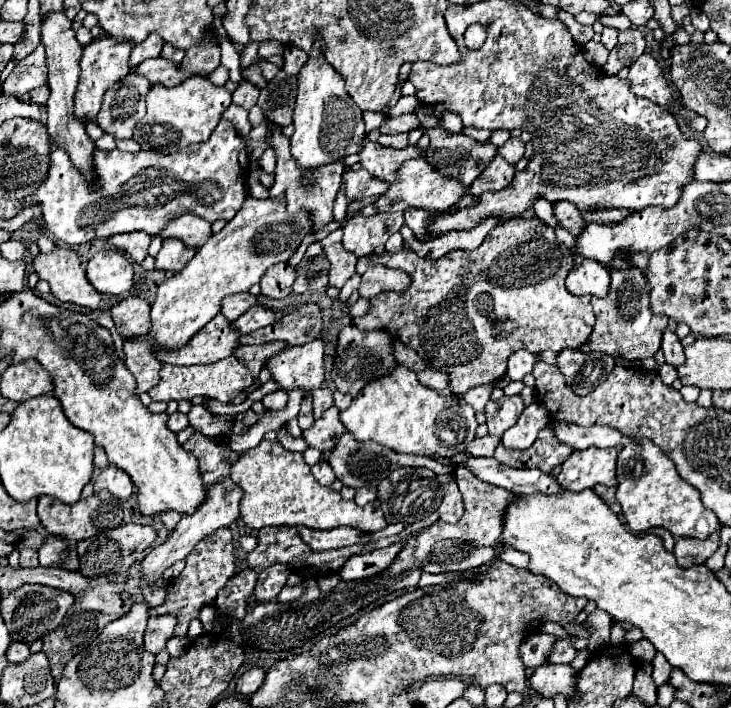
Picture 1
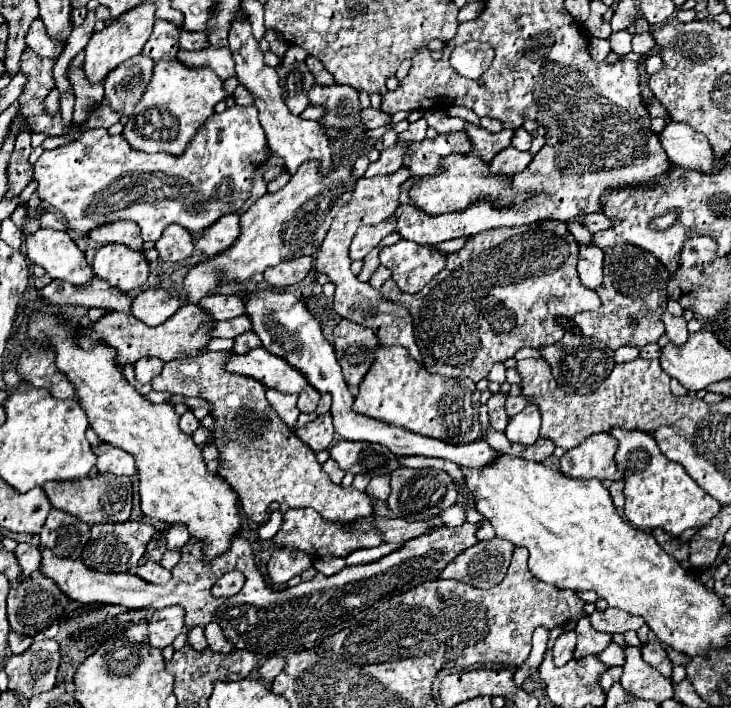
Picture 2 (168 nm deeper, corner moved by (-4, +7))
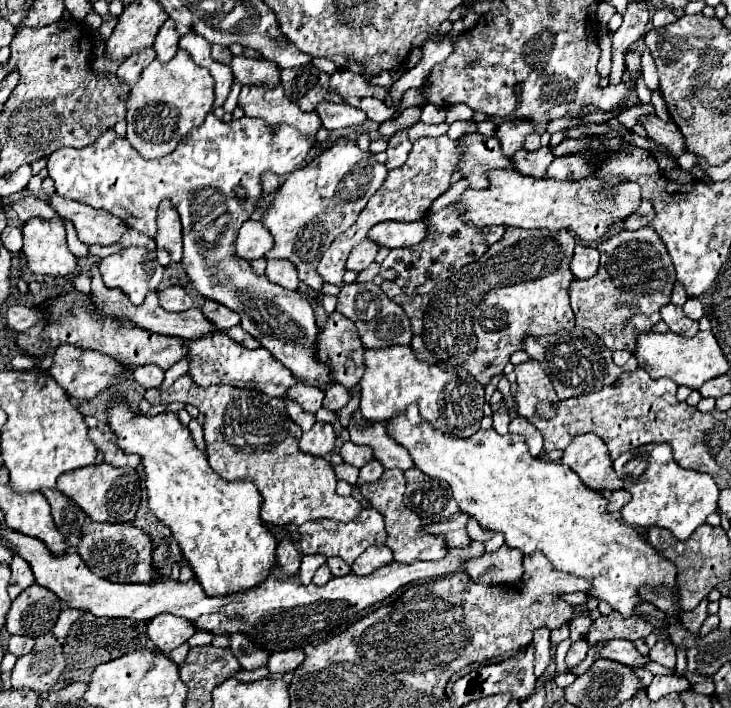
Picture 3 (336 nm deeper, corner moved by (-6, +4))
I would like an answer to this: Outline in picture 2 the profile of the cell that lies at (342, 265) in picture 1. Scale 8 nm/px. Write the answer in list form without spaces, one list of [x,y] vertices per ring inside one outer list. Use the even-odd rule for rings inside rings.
[[[402,165],[394,175],[386,175],[386,177],[372,177],[372,179],[366,179],[362,177],[360,181],[354,183],[354,189],[352,189],[352,197],[346,205],[340,207],[340,211],[336,213],[328,233],[326,233],[326,239],[324,243],[320,245],[318,249],[318,257],[316,257],[316,269],[320,273],[326,273],[330,277],[330,281],[336,285],[336,293],[334,293],[334,311],[348,319],[348,321],[354,321],[358,325],[364,325],[368,329],[372,329],[380,343],[384,347],[394,347],[394,345],[400,345],[404,349],[408,349],[410,357],[416,359],[420,365],[424,363],[422,361],[422,355],[420,355],[420,349],[416,347],[416,341],[414,341],[414,333],[412,333],[412,319],[410,319],[410,313],[404,309],[404,307],[398,307],[394,305],[392,301],[384,301],[380,297],[380,291],[370,287],[368,283],[362,283],[358,281],[358,277],[350,271],[350,255],[348,255],[348,247],[350,247],[350,241],[356,233],[356,229],[360,225],[366,225],[366,223],[380,223],[384,219],[388,219],[396,209],[398,209],[398,187],[402,181],[406,181],[410,177],[410,171]]]

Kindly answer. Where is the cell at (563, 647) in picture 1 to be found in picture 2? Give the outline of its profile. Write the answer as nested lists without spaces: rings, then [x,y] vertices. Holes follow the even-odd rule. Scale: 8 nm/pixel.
[[[588,617],[578,619],[576,635],[578,635],[578,643],[576,643],[576,649],[574,649],[574,657],[576,659],[582,659],[586,655],[596,655],[596,653],[604,651],[606,645],[612,641],[610,635],[598,633],[596,629],[592,629]]]

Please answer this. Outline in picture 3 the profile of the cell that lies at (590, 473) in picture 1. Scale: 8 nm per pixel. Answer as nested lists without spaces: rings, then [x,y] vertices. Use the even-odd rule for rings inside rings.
[[[596,434],[576,436],[562,454],[562,464],[570,466],[590,490],[620,490],[622,480],[612,468],[606,444]]]

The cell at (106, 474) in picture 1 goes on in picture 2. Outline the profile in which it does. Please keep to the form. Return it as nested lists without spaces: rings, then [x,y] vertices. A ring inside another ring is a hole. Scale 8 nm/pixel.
[[[100,443],[96,447],[96,453],[98,453],[98,463],[96,463],[98,473],[112,473],[112,475],[126,475],[126,477],[136,475],[134,459],[120,447]]]

